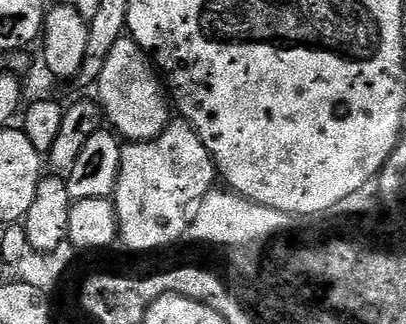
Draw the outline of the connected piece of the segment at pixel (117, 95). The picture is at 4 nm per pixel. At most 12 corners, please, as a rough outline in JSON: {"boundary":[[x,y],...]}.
{"boundary":[[129,36],[116,40],[97,101],[123,139],[160,136],[163,79]]}

